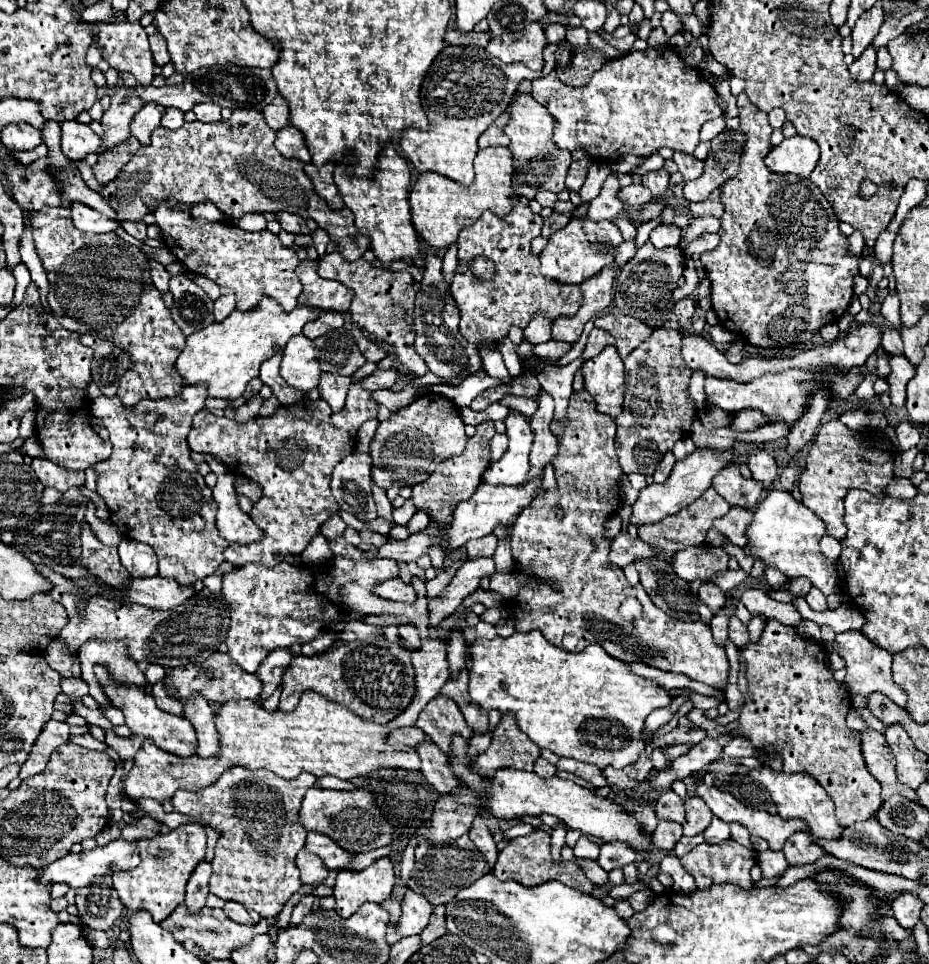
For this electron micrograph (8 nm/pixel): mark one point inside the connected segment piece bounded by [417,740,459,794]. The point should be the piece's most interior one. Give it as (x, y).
(435, 764)

